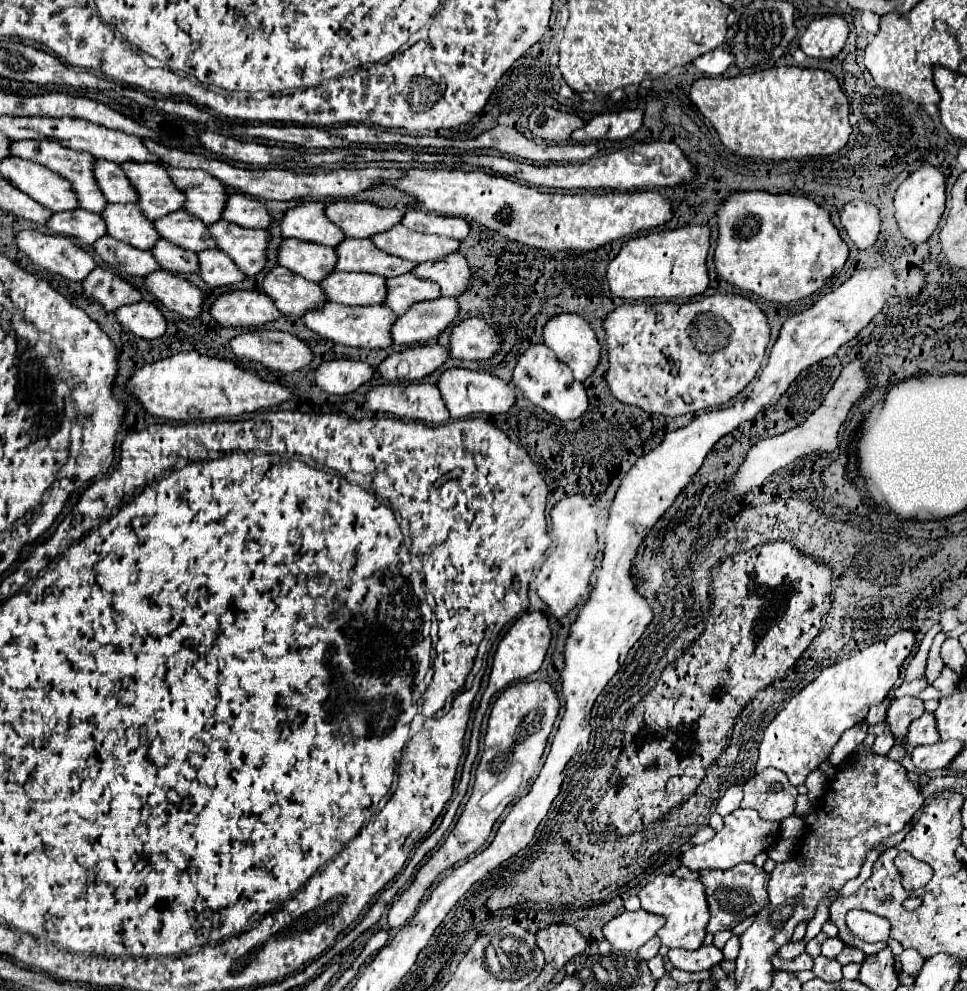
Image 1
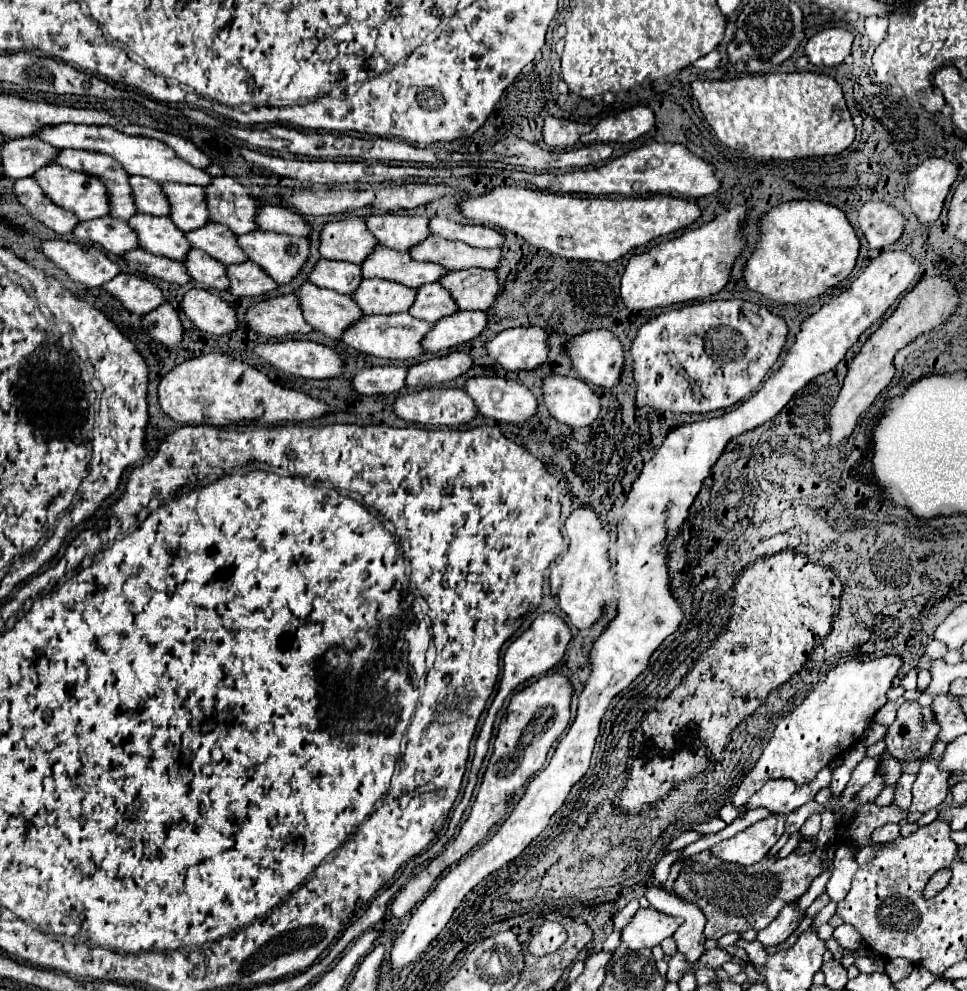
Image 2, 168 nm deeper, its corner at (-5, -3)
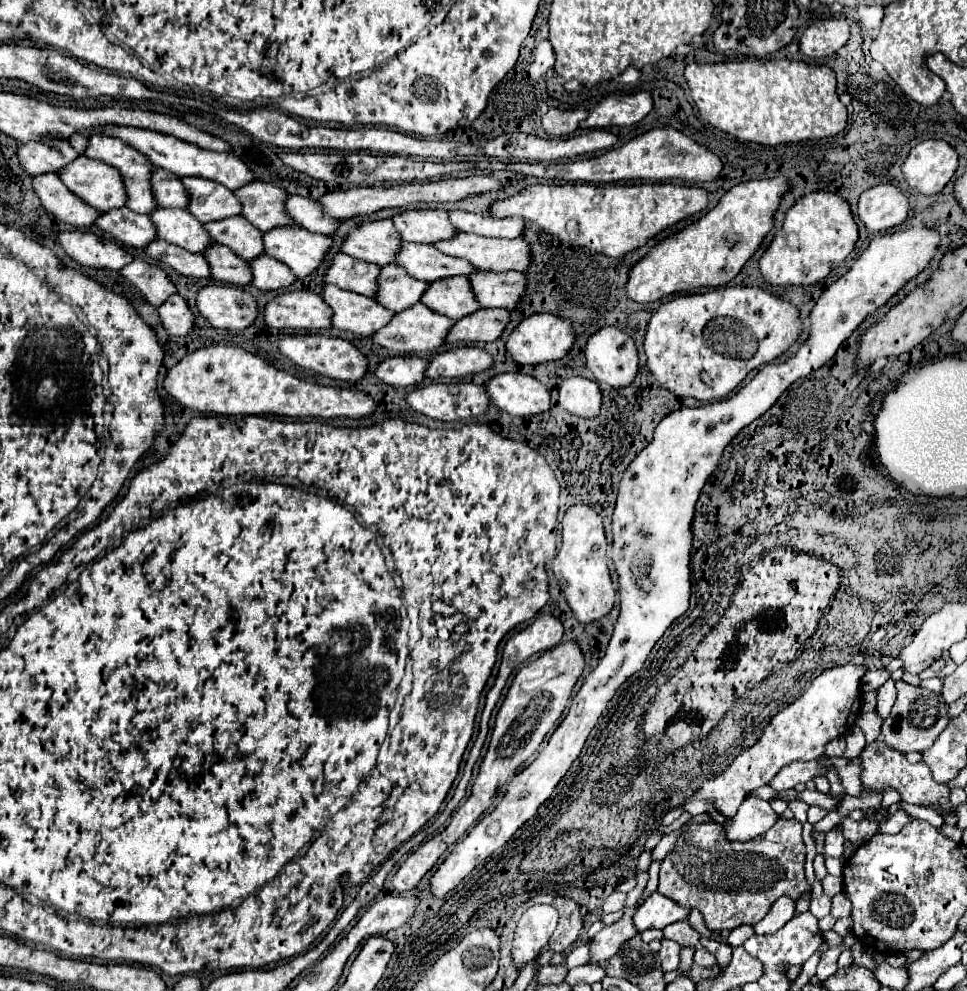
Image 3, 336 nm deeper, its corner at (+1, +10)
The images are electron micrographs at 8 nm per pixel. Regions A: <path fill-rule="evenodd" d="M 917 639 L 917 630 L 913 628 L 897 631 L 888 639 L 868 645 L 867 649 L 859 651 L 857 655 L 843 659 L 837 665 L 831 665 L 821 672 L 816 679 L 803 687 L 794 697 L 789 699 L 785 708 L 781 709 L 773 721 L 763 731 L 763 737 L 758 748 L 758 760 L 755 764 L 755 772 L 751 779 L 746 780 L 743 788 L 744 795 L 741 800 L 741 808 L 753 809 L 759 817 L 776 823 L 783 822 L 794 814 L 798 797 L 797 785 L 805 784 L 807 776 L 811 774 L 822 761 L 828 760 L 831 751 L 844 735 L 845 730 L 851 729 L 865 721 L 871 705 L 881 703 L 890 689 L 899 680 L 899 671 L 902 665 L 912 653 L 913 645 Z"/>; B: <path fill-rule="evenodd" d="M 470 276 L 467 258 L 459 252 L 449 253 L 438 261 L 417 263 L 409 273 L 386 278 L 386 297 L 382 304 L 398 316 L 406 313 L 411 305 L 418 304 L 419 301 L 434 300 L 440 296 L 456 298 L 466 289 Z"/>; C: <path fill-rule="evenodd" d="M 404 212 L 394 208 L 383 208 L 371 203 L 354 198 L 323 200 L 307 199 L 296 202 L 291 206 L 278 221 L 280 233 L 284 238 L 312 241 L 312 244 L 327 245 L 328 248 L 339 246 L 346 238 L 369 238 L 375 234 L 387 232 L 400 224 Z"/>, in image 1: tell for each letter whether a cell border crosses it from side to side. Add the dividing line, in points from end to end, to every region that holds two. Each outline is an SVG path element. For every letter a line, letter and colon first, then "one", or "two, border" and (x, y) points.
A: two, border (756, 773), (765, 767), (775, 767), (780, 769), (796, 785)
B: two, border (410, 272), (420, 278), (433, 280), (439, 286), (440, 295)
C: two, border (324, 202), (323, 212), (346, 237)

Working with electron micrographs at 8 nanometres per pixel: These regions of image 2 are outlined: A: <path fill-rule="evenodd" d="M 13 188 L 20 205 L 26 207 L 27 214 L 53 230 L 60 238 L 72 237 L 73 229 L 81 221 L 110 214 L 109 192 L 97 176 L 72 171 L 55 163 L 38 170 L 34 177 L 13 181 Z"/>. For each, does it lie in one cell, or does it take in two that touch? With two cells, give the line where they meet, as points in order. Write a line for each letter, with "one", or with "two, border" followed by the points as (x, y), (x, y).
A: two, border (34, 177), (41, 189), (55, 203), (72, 211), (81, 220)

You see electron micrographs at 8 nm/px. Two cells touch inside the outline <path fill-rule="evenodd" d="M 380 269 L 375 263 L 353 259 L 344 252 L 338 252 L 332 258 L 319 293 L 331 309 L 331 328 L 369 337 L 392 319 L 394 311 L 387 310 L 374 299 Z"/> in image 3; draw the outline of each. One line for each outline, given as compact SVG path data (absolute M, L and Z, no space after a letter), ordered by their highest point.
M338 252L326 268L323 280L325 284L374 298L376 278L380 269L381 267L375 263L353 259L344 252Z
M324 284L319 293L331 309L331 328L371 336L392 319L394 311L387 310L373 297Z

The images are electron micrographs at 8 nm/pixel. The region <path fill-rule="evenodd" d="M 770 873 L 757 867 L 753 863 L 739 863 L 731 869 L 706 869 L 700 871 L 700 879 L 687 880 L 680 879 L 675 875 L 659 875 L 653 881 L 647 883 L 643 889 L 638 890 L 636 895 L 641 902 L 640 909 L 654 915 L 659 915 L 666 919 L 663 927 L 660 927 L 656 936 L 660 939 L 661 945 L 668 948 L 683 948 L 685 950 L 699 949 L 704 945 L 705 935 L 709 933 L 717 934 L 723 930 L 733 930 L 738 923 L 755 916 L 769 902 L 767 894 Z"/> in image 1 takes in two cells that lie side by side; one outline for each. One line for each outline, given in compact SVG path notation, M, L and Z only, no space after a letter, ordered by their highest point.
M739 863L731 869L706 869L700 871L700 880L705 888L710 918L707 932L717 934L723 930L733 930L738 923L755 916L769 902L767 894L770 873L753 863Z
M672 874L659 875L647 883L643 889L638 890L636 896L641 902L640 909L666 919L663 927L660 927L656 933L663 947L695 950L704 945L705 935L708 934L707 924L709 923L710 912L705 888L700 879L689 881Z

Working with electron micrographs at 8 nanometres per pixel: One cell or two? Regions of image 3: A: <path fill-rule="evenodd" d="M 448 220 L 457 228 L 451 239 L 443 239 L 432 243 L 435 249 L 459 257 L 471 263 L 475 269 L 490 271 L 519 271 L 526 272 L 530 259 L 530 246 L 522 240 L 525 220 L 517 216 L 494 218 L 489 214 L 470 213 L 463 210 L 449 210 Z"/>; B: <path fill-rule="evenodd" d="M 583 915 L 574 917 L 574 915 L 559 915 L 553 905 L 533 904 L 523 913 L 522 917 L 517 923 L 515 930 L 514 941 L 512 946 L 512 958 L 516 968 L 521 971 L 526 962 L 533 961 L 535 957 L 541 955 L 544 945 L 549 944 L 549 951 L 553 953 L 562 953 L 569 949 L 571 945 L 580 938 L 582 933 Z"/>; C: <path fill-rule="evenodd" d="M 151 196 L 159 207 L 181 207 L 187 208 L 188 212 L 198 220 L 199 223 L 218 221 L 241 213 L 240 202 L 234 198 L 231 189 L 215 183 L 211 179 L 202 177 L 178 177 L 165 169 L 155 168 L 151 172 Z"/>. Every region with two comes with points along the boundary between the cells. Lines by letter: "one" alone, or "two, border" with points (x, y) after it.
A: two, border (457, 231), (464, 230), (491, 237), (520, 237)
B: two, border (559, 915), (557, 925), (548, 939), (549, 943)
C: two, border (180, 178), (179, 181), (186, 191), (187, 207)

